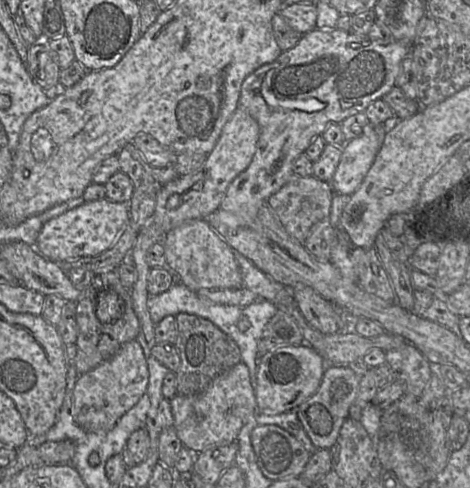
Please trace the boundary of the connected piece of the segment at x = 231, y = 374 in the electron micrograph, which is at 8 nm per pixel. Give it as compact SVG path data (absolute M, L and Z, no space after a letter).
M240 362L217 376L202 392L195 395L176 395L168 399L178 438L183 447L193 453L236 441L240 429L258 411L255 391L248 367Z

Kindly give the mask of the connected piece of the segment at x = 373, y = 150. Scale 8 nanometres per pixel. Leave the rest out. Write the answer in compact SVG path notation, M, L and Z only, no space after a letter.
M368 123L360 136L345 143L330 181L334 194L351 196L358 189L383 144L390 123Z

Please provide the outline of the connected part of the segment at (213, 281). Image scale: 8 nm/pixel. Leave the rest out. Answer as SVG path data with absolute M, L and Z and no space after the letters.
M205 219L188 220L164 235L168 266L180 275L181 283L193 291L242 288L242 275L234 250Z

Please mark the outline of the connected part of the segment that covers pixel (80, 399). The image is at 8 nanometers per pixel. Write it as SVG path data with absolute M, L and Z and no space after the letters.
M124 343L115 355L92 370L79 375L72 395L71 414L75 422L89 432L106 432L147 392L149 371L140 343Z

